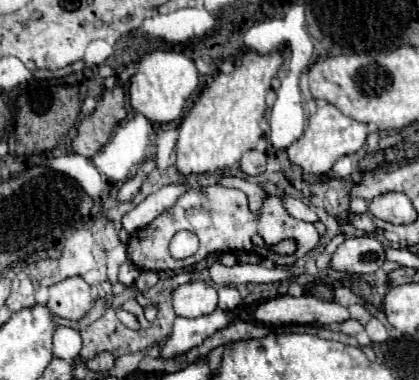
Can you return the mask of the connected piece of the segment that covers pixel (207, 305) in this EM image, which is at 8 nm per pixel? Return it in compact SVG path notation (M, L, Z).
M190 281L178 285L172 293L172 305L178 317L202 317L216 309L216 289L204 281Z

